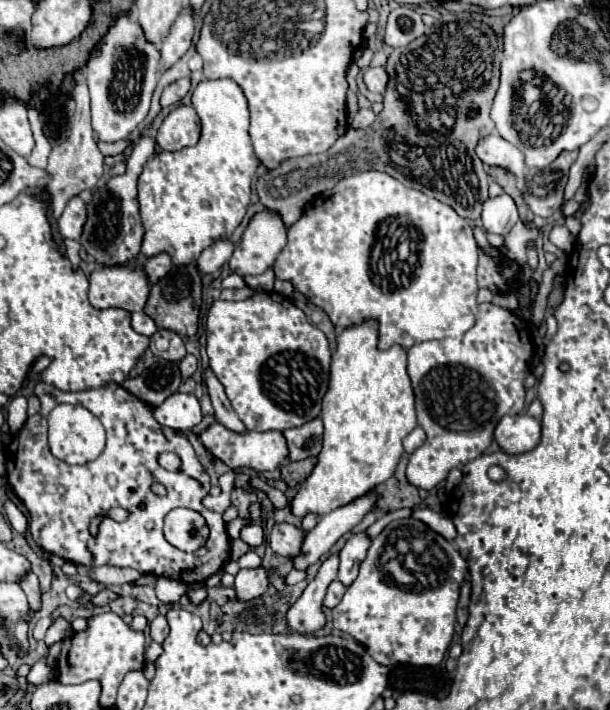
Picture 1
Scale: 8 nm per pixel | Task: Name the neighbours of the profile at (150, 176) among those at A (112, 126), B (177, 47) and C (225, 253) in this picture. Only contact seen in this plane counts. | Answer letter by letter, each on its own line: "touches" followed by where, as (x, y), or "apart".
A: apart
B: apart
C: touches (208, 247)

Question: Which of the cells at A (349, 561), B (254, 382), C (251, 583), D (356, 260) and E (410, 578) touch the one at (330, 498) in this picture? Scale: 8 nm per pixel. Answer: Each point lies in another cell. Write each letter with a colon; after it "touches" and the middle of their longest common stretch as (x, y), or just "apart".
A: apart
B: touches (327, 385)
C: apart
D: touches (377, 335)
E: apart

